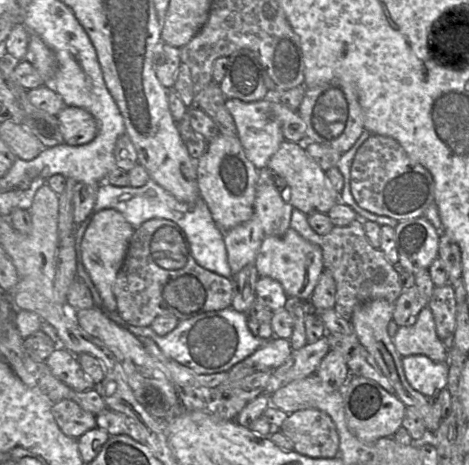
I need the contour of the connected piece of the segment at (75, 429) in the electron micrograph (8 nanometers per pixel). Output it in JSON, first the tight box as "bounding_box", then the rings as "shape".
{"bounding_box":[51,399,97,439],"shape":[[[63,399],[51,409],[60,430],[66,436],[79,439],[85,432],[97,427],[96,415],[83,410],[72,399]]]}

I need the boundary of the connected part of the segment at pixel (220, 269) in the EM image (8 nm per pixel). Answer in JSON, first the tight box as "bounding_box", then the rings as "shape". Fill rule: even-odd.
{"bounding_box":[110,179,232,279],"shape":[[[149,179],[142,187],[132,187],[130,185],[122,187],[122,194],[120,196],[110,206],[112,209],[119,211],[132,225],[134,230],[152,218],[164,218],[174,221],[185,233],[190,245],[192,257],[196,263],[207,270],[231,279],[232,272],[227,260],[224,232],[215,223],[207,205],[201,198],[194,202],[181,202],[153,179]],[[123,194],[130,194],[133,198],[134,196],[135,198],[140,196],[143,200],[132,201],[131,197],[128,200],[120,200],[120,196]]]}

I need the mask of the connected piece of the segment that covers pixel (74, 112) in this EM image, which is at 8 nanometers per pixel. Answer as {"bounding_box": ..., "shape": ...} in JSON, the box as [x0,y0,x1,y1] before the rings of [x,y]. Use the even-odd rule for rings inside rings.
{"bounding_box":[58,106,98,145],"shape":[[[66,106],[58,115],[64,144],[84,145],[92,141],[98,125],[91,113],[76,106]]]}

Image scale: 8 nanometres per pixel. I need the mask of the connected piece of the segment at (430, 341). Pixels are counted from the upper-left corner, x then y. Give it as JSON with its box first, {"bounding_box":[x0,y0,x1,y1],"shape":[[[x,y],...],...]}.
{"bounding_box":[393,306,448,363],"shape":[[[428,306],[411,323],[398,328],[393,344],[402,358],[424,355],[435,362],[447,363],[448,348],[437,335],[434,316]]]}

